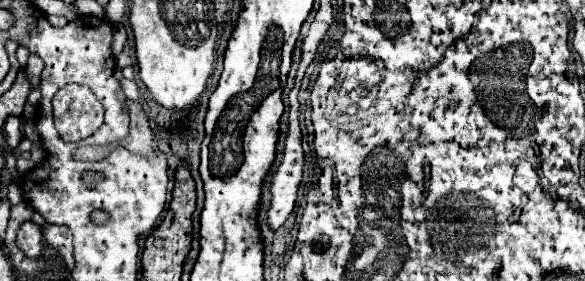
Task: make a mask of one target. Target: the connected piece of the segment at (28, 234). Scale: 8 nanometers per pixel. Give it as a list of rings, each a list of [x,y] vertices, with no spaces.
[[[25,222],[21,224],[21,228],[17,230],[17,246],[29,256],[29,258],[37,258],[43,250],[43,234],[41,234],[41,226],[35,222]]]

